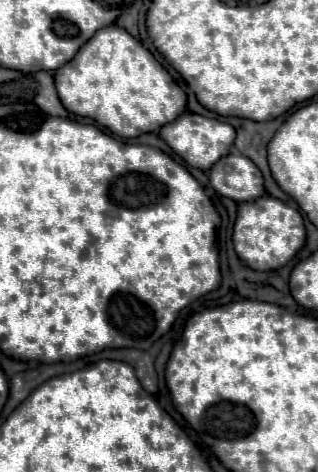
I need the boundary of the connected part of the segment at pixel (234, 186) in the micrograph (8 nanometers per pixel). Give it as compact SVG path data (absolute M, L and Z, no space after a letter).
M226 155L208 173L210 187L236 203L258 199L264 195L260 169L244 155Z

